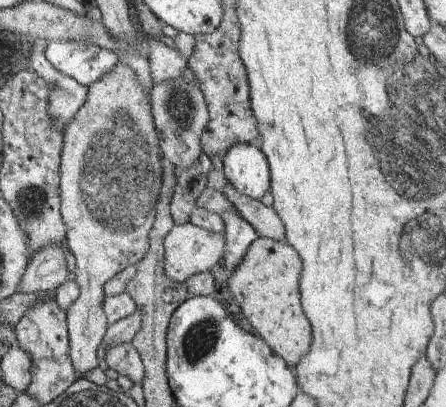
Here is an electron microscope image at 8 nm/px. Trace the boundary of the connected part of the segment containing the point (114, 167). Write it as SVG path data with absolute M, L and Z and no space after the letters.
M116 62L108 73L88 87L84 105L64 131L59 165L61 216L67 231L65 246L76 258L73 272L79 285L79 294L67 309L67 328L70 357L82 375L98 366L102 341L109 326L103 308L106 296L104 283L129 265L144 259L150 247L149 231L157 216L156 205L164 179L164 157L154 129L152 110L150 93L141 85L136 71L128 64Z

